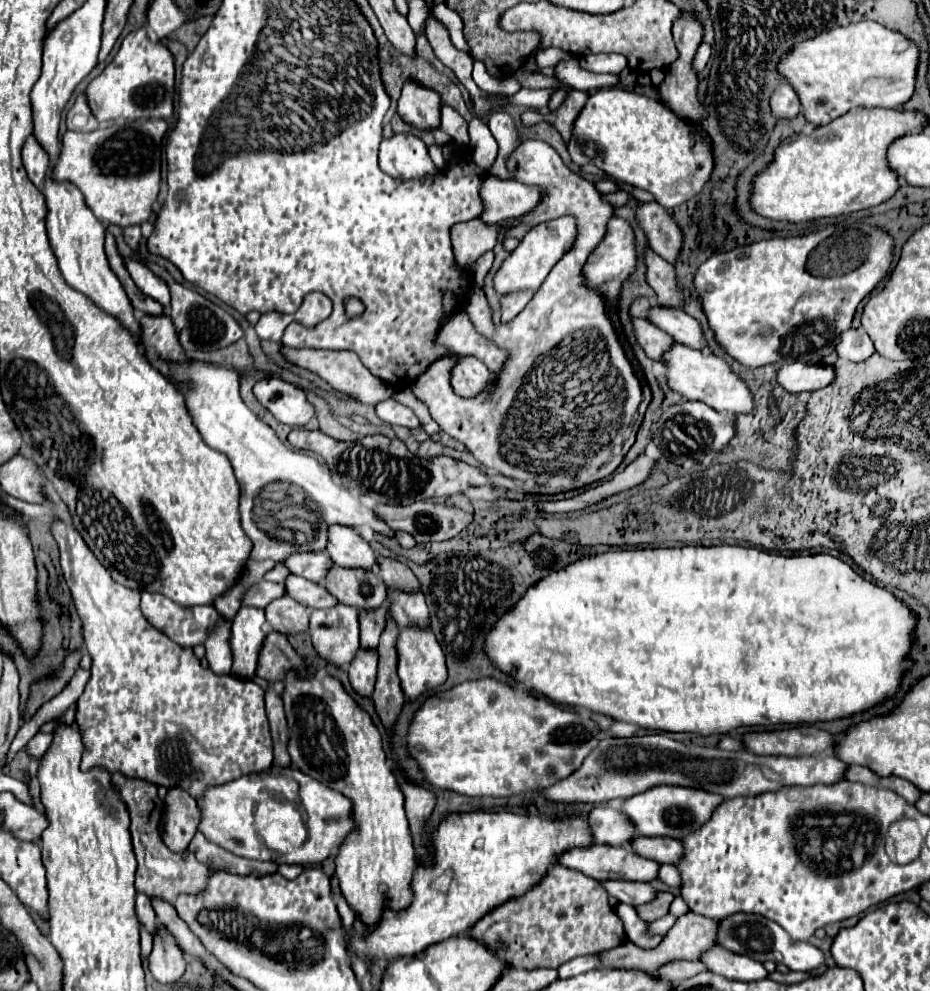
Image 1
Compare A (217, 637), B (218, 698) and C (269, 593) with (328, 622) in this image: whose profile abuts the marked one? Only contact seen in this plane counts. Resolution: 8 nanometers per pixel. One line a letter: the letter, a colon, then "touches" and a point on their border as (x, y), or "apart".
A: apart
B: apart
C: apart

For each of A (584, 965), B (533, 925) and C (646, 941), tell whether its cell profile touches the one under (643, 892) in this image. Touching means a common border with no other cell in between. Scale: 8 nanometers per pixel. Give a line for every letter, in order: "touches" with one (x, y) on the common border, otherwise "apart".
A: apart
B: touches (604, 888)
C: touches (628, 904)

